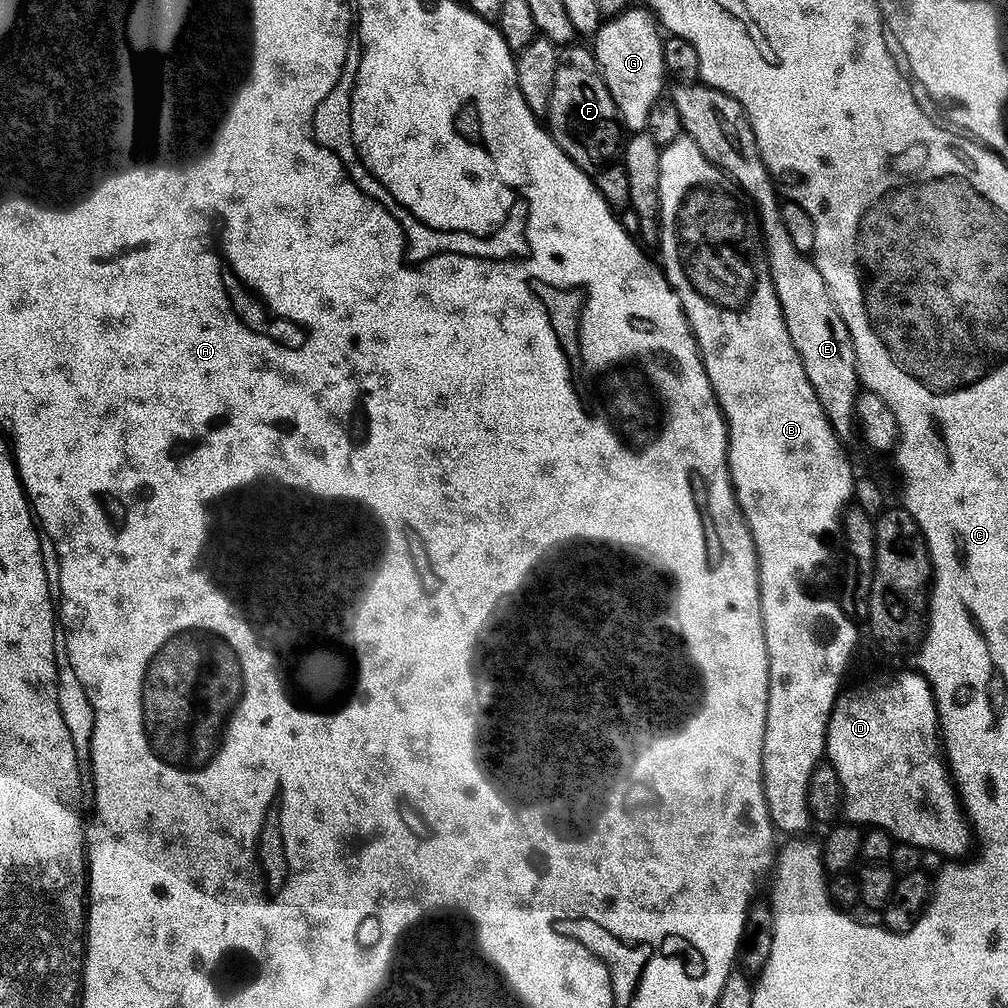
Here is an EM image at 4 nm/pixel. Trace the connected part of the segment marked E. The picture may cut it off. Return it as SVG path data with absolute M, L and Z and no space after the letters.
M680 82L675 87L670 92L670 98L674 106L678 106L684 135L696 143L698 150L706 154L711 164L723 170L724 175L740 189L754 209L774 294L778 298L790 342L794 342L794 350L798 350L802 370L806 370L806 378L810 378L810 386L814 386L814 394L818 394L818 402L832 431L839 440L848 442L858 432L856 397L862 388L860 374L856 371L852 335L815 259L794 246L786 230L786 222L782 222L782 200L778 195L778 185L764 165L754 130L750 126L750 118L733 96L717 88L710 88L703 82Z

